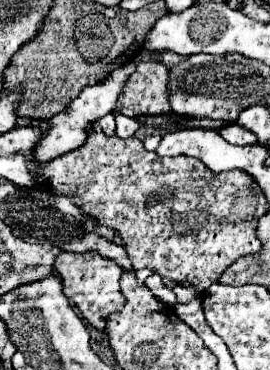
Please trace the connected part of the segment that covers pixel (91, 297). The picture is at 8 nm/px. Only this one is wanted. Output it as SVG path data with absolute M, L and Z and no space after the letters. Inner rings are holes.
M60 252L54 262L54 268L64 280L64 294L82 312L84 320L104 332L108 316L118 312L126 304L126 298L120 292L122 268L116 262L100 256L98 252Z

